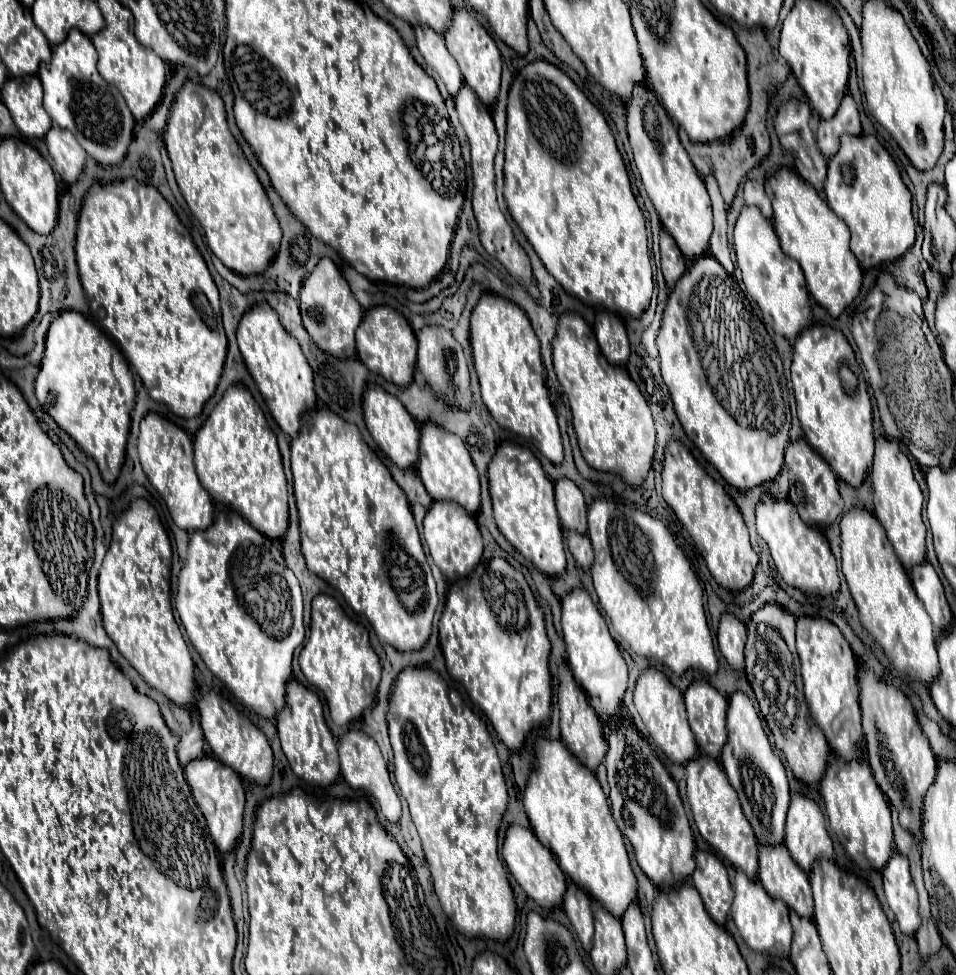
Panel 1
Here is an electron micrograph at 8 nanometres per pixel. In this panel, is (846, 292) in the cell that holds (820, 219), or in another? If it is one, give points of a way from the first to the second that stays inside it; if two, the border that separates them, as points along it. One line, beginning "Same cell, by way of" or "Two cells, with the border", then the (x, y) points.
Same cell, by way of (838, 254)

